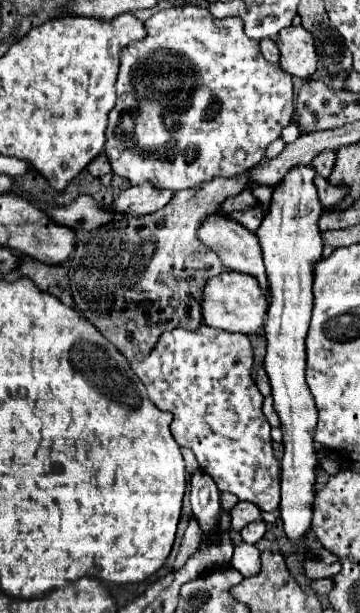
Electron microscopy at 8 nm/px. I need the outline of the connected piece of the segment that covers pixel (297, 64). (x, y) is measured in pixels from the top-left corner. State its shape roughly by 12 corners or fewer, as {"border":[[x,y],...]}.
{"border":[[286,27],[276,45],[280,67],[306,79],[316,71],[314,39],[304,27]]}

